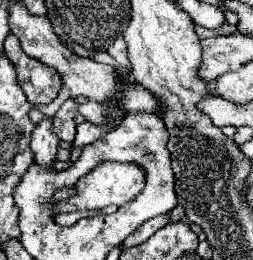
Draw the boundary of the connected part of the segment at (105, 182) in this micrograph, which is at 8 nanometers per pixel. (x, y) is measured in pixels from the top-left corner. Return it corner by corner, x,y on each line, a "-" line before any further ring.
104,162
98,164
98,168
90,170
90,174
82,176
78,184
74,186
76,194
62,200
54,202
54,214
64,214
64,212
96,212
106,206
122,206
128,204
128,200
134,200
138,192
142,192
146,182
146,172
138,164
122,164
122,162

